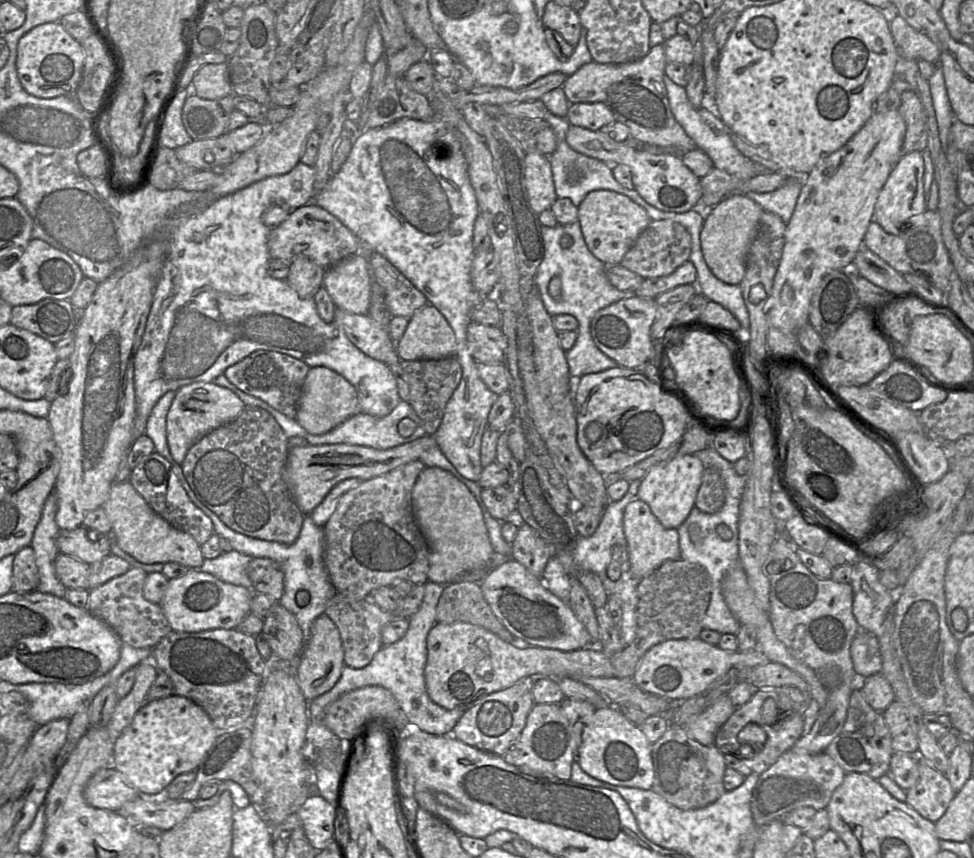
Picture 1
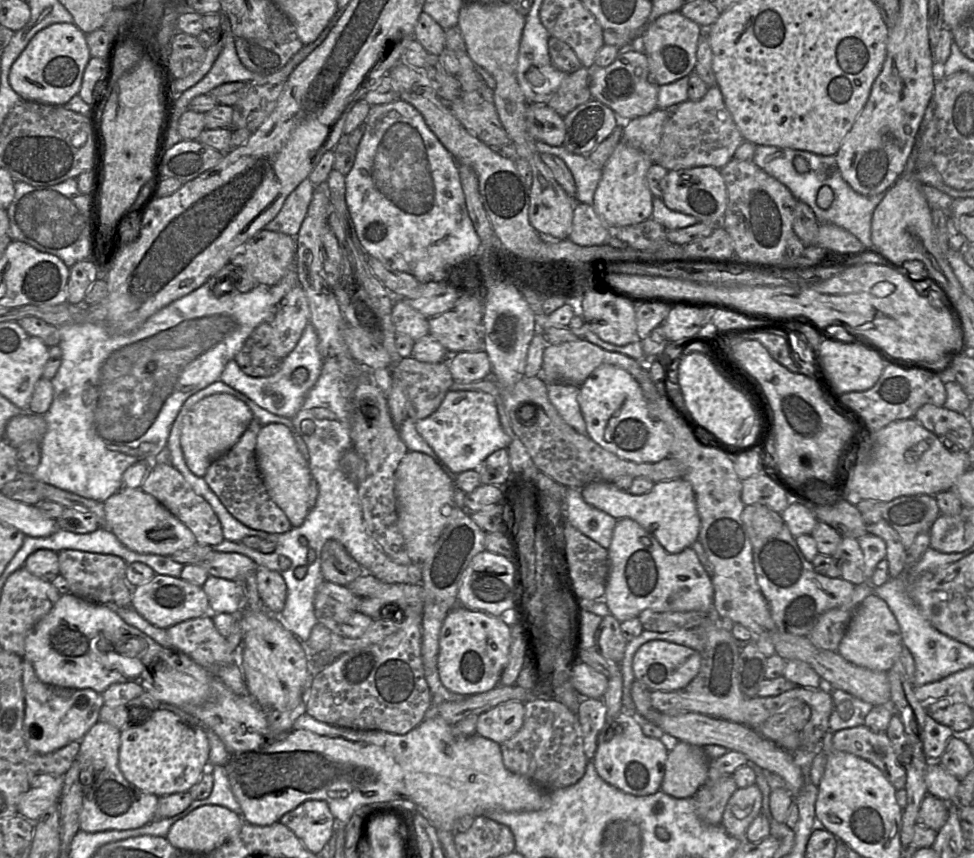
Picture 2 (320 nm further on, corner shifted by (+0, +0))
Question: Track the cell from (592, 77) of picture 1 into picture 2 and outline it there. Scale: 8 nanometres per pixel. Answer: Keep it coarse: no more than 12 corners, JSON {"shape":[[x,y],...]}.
{"shape":[[646,54],[590,70],[592,99],[622,120],[657,109]]}

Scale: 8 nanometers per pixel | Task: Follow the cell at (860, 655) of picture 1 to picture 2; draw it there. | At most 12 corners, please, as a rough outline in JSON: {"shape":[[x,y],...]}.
{"shape":[[831,689],[829,730],[863,725],[874,705]]}

